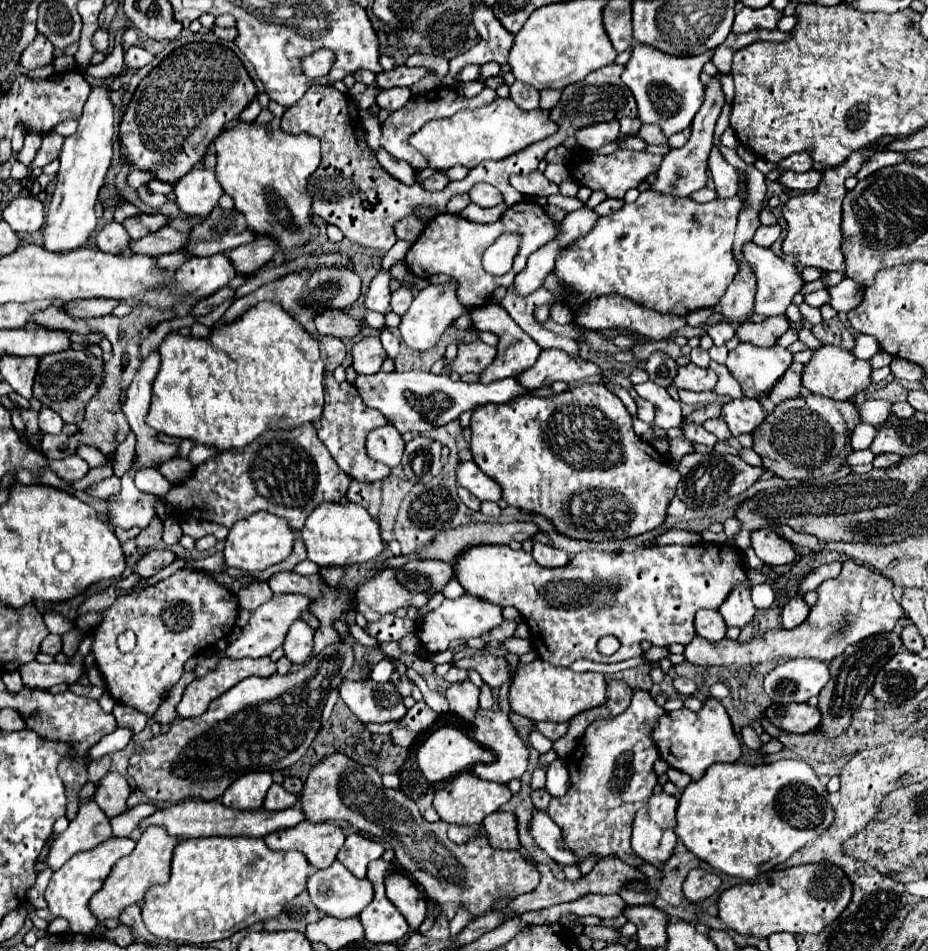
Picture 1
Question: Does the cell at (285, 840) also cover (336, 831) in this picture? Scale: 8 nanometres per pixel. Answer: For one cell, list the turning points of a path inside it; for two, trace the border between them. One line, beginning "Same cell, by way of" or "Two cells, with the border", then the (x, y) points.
Same cell, by way of (330, 839)

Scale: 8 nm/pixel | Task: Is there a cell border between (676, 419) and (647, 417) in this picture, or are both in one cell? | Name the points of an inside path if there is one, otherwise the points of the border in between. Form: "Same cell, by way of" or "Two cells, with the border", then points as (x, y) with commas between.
Two cells, with the border (639, 396), (643, 397), (647, 402), (650, 402), (651, 406), (654, 406), (655, 417), (653, 425)

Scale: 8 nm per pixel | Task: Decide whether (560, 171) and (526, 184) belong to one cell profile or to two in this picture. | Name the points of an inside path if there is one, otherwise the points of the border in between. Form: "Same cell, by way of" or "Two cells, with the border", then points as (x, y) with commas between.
Two cells, with the border (543, 173), (546, 176), (546, 179), (548, 179), (548, 181), (551, 181), (552, 183), (557, 183), (559, 186)

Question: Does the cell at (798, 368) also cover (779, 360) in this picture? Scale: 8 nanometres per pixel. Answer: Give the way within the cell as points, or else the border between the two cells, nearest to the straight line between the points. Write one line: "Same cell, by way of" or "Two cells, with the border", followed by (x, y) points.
Two cells, with the border (768, 397), (770, 391), (773, 391), (773, 388), (777, 386), (778, 381), (781, 380), (782, 375), (786, 374), (786, 371), (789, 370), (793, 362)

